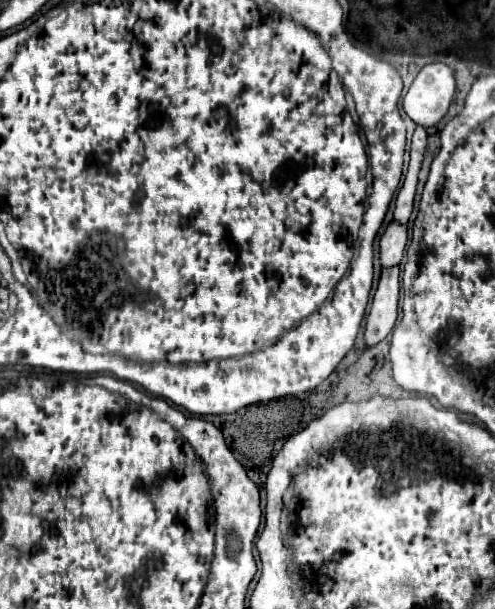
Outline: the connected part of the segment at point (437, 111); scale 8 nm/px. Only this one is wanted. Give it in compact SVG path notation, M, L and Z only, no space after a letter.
M429 63L415 77L409 87L403 109L405 113L423 127L437 125L455 95L455 75L445 63Z

